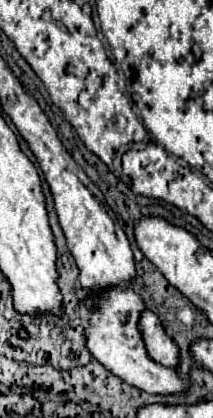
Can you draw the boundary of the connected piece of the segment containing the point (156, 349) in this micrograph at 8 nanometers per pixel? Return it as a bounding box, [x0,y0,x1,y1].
[139,309,179,367]

